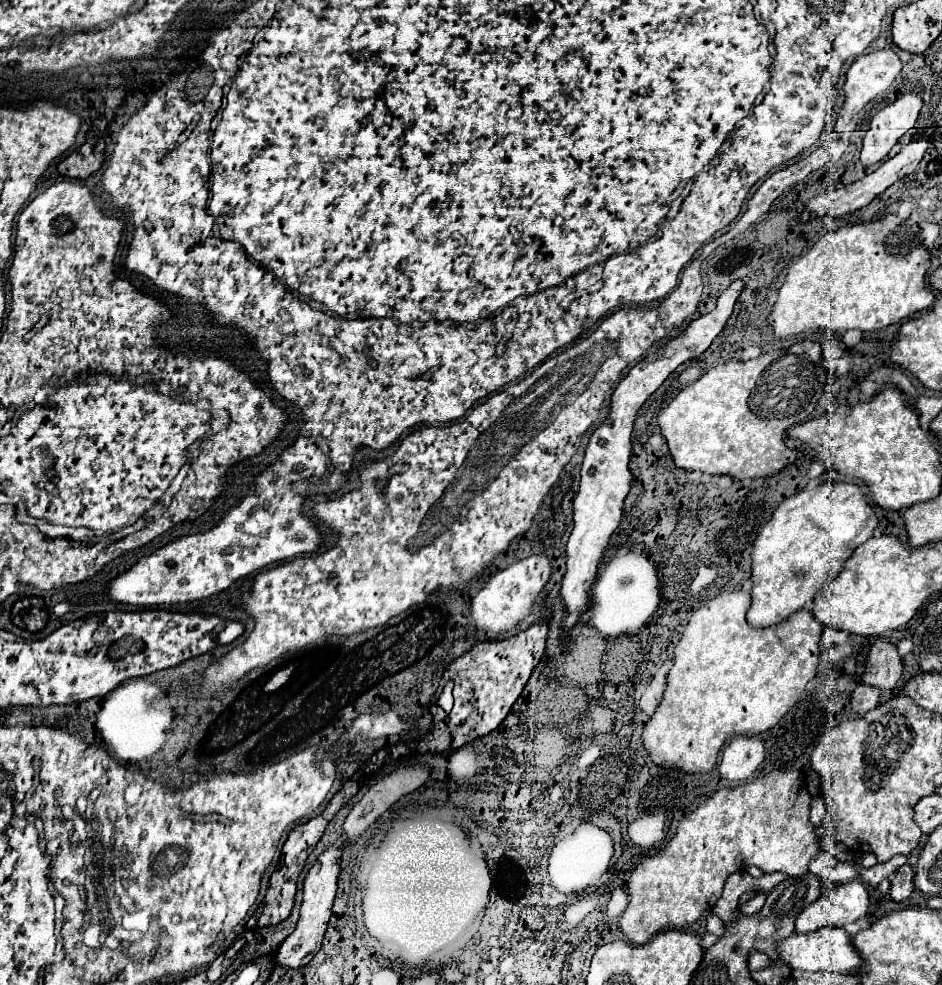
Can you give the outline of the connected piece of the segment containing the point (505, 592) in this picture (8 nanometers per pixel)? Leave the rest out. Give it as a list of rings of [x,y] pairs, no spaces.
[[[535,554],[525,560],[515,562],[513,566],[497,572],[481,592],[475,594],[473,604],[471,604],[471,616],[477,628],[501,634],[501,632],[511,632],[519,626],[519,622],[531,614],[535,598],[543,592],[547,580],[551,578],[551,564],[545,554]]]

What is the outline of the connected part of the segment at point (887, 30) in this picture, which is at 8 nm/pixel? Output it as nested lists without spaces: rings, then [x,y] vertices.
[[[893,6],[893,8],[889,8],[887,10],[887,14],[883,16],[883,22],[881,22],[881,50],[893,50],[897,56],[899,56],[899,52],[897,50],[901,50],[895,44],[893,44],[892,38],[892,16],[894,11],[897,8]]]

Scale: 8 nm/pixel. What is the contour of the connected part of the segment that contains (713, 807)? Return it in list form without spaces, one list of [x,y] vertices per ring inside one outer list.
[[[771,770],[769,774],[735,786],[721,788],[689,816],[685,816],[675,830],[669,846],[653,858],[641,862],[627,882],[629,906],[621,916],[621,930],[633,944],[647,944],[661,930],[675,930],[691,926],[703,912],[711,910],[721,896],[723,884],[729,874],[741,872],[747,866],[757,866],[763,872],[783,872],[787,876],[805,874],[809,860],[813,860],[821,848],[819,838],[809,822],[811,796],[805,786],[805,774],[801,770]]]

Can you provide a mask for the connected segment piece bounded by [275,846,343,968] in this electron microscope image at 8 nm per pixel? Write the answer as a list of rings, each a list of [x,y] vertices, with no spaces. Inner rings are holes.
[[[331,846],[327,848],[317,862],[311,866],[311,870],[305,876],[303,882],[303,904],[301,904],[301,914],[299,914],[299,922],[295,932],[281,944],[281,948],[277,950],[275,962],[279,966],[285,968],[301,968],[307,966],[311,962],[311,958],[317,954],[317,948],[323,942],[325,930],[327,930],[327,922],[331,918],[331,906],[333,906],[333,898],[337,892],[337,876],[339,876],[339,862],[341,862],[341,854],[343,854],[343,846]]]

